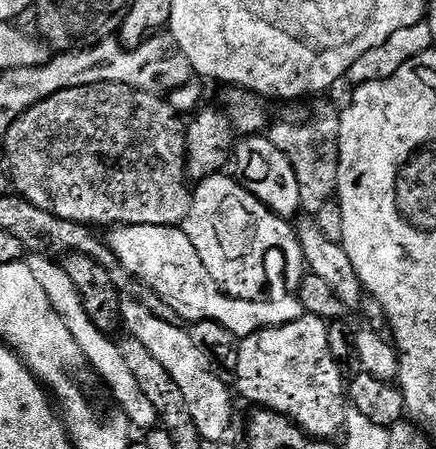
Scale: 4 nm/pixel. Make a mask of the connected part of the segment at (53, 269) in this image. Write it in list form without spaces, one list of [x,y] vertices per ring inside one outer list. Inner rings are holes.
[[[29,253],[26,261],[31,274],[38,279],[38,284],[46,292],[50,304],[54,304],[54,312],[58,312],[58,316],[62,316],[62,320],[66,320],[66,328],[70,328],[70,336],[74,336],[85,363],[89,367],[93,366],[97,374],[108,385],[113,400],[120,405],[117,406],[119,413],[128,417],[129,423],[137,431],[140,429],[141,432],[147,432],[153,429],[158,422],[154,404],[150,404],[146,392],[142,392],[142,387],[138,385],[138,379],[134,376],[134,372],[130,372],[130,367],[126,365],[126,359],[122,356],[119,345],[109,335],[103,334],[94,324],[94,320],[90,320],[90,316],[86,316],[82,296],[78,292],[78,288],[74,288],[74,280],[70,280],[63,265],[57,259],[47,258],[45,254]]]

